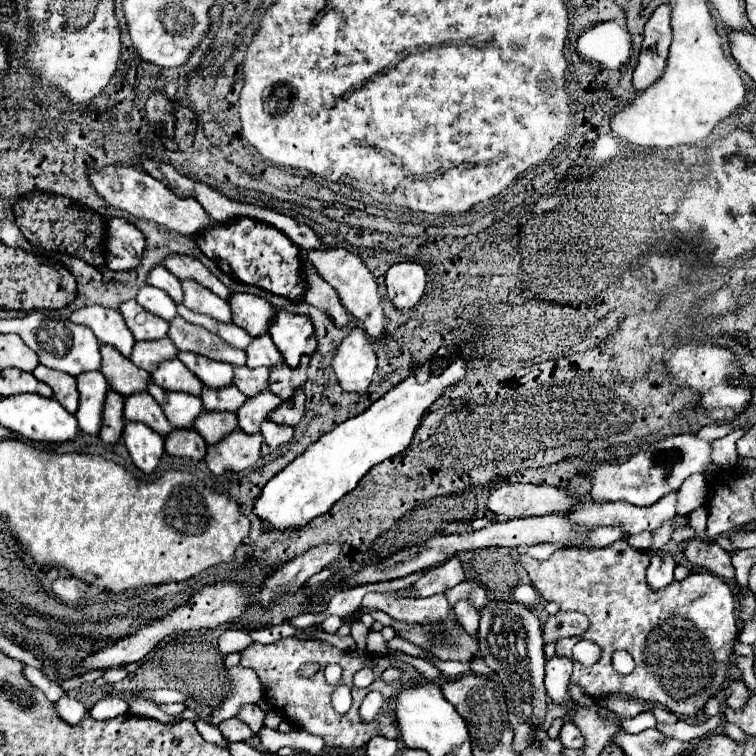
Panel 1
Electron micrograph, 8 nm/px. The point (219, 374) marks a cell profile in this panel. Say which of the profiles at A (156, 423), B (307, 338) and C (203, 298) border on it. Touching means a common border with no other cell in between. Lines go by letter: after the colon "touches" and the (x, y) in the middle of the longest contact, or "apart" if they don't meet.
A: apart
B: apart
C: apart

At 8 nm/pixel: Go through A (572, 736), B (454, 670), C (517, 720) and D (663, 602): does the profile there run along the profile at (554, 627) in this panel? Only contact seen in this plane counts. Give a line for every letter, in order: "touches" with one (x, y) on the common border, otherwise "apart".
A: apart
B: apart
C: touches (542, 634)
D: touches (585, 630)

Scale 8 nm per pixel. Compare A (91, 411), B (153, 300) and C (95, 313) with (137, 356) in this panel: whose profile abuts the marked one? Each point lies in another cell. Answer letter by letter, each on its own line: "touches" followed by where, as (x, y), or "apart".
A: apart
B: apart
C: touches (132, 349)

